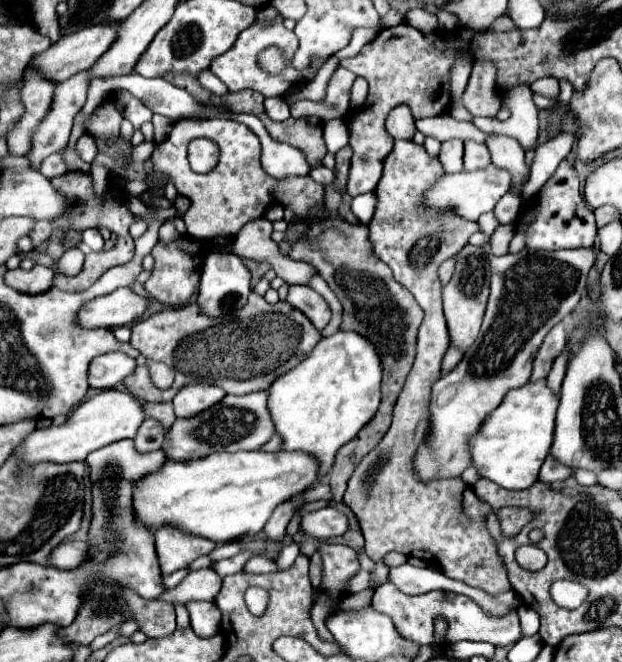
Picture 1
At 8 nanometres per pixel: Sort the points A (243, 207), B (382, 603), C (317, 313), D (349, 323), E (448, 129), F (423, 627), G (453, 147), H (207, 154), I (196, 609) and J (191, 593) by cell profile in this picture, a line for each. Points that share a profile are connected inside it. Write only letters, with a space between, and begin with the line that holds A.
A
B F
C
D
E
G
H
I
J

